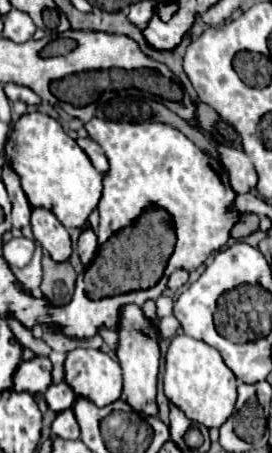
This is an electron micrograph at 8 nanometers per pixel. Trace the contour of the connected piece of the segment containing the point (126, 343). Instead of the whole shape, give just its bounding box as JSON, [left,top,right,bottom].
[117,304,161,416]

